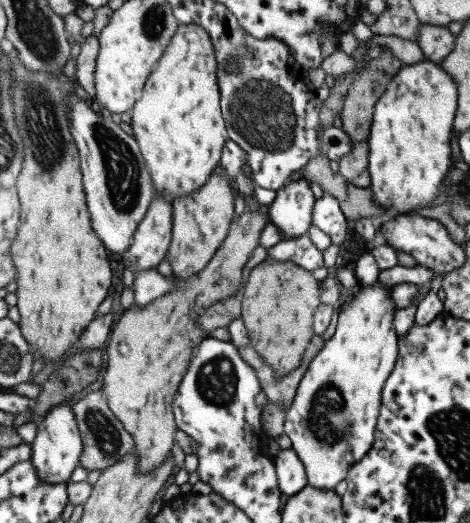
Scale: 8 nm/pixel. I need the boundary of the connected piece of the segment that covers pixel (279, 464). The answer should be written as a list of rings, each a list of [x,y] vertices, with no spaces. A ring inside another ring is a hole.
[[[281,449],[273,459],[278,485],[283,494],[293,496],[308,484],[303,462],[292,449]]]

